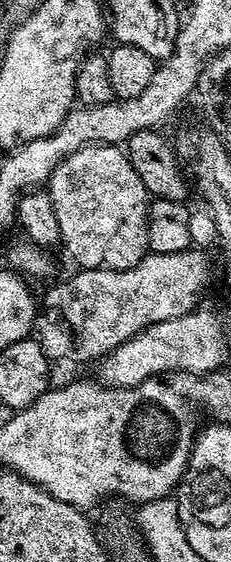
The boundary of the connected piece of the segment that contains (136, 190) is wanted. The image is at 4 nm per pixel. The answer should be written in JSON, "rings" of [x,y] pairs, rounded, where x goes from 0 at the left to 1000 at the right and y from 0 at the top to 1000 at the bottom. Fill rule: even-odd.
{"rings":[[[390,256],[303,274],[234,302],[199,340],[251,381],[260,425],[351,479],[541,482],[649,448],[641,365],[649,351],[550,276],[481,256]]]}

